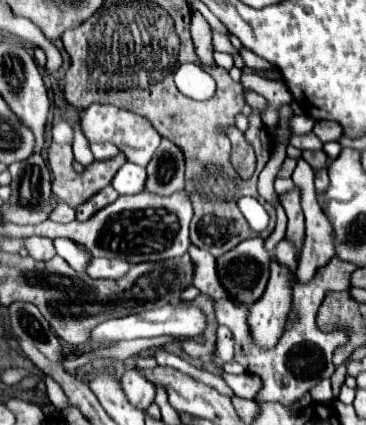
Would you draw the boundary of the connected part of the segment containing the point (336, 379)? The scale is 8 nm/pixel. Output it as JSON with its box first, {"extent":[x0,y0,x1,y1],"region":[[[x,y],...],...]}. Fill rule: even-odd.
{"extent":[331,363,346,399],"region":[[[343,363],[336,368],[335,372],[331,376],[332,392],[336,399],[338,398],[342,383],[345,382],[345,377],[346,377],[346,366]]]}

